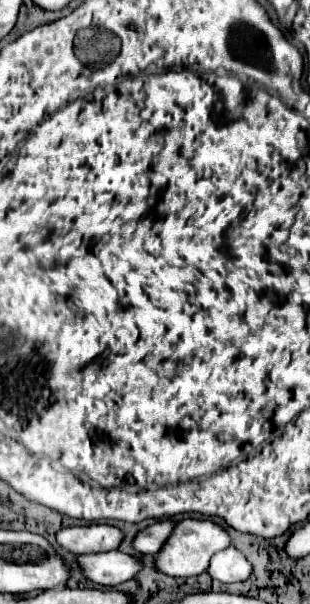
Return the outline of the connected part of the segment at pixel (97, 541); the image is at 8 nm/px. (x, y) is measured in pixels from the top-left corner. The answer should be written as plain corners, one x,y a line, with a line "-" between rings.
108,524
70,526
56,532
56,542
74,554
92,554
116,550
122,540
122,532

